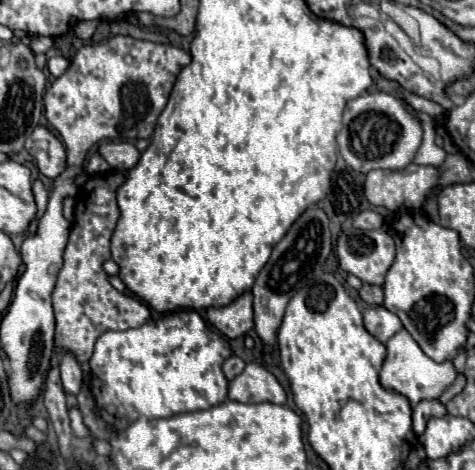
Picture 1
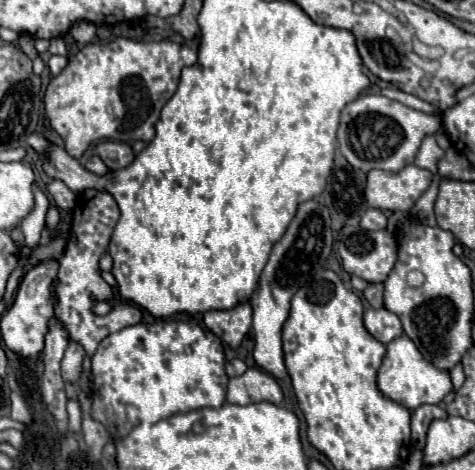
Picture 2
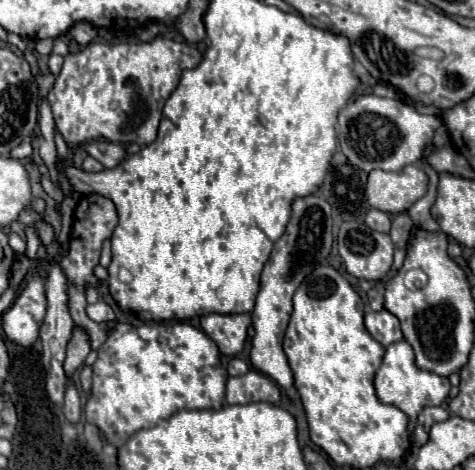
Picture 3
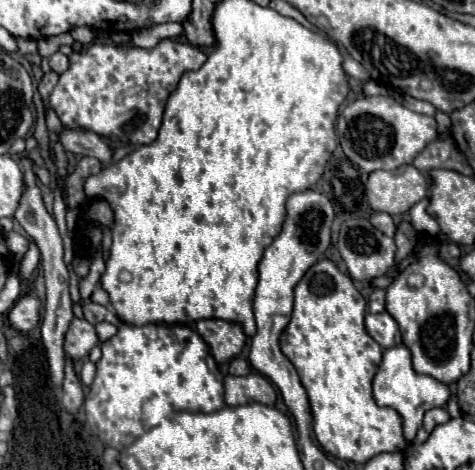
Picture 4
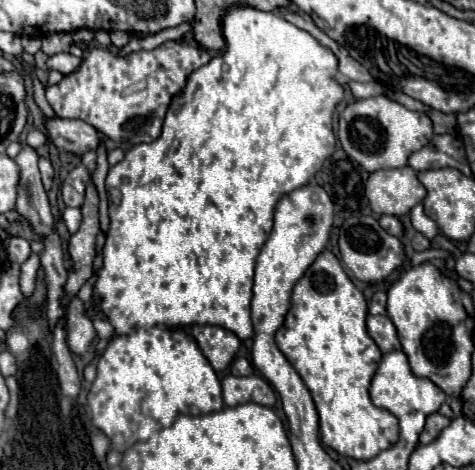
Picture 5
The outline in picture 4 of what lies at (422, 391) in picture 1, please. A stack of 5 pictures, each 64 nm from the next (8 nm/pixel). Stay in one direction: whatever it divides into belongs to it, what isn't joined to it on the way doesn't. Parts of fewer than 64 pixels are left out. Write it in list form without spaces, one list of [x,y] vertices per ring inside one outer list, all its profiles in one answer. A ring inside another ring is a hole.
[[[400,344],[400,346],[392,346],[392,348],[386,348],[384,350],[384,358],[382,358],[382,364],[378,366],[378,372],[374,376],[374,382],[372,382],[372,388],[374,388],[374,398],[376,398],[376,404],[380,406],[390,406],[394,408],[402,420],[404,420],[404,436],[408,442],[414,440],[420,424],[422,424],[422,416],[428,408],[434,408],[434,406],[444,406],[450,398],[450,388],[428,376],[428,374],[418,374],[414,368],[412,368],[412,356],[410,356],[410,350]]]

